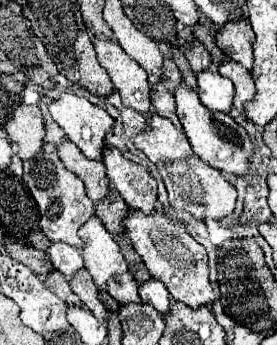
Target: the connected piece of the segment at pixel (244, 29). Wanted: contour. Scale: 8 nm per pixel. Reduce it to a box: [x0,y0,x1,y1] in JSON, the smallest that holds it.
[216,20,254,72]

